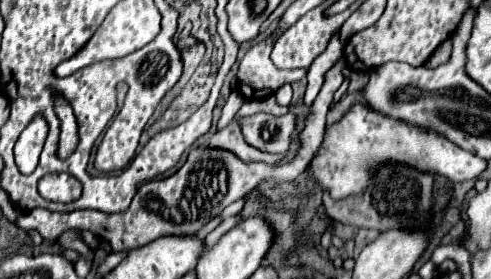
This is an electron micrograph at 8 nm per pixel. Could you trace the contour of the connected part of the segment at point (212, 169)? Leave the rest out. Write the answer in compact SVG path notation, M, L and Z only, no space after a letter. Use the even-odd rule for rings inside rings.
M338 61L328 73L326 81L322 85L322 91L318 93L314 105L310 107L310 117L306 121L306 129L300 133L302 147L294 161L284 163L284 165L266 165L266 163L244 163L236 155L228 151L218 151L218 149L192 149L186 163L166 179L154 179L144 183L136 197L132 199L132 205L124 213L102 213L102 211L92 211L92 209L82 209L82 211L70 211L70 213L52 213L48 209L34 209L30 213L22 213L16 221L16 227L22 231L38 231L46 241L56 241L64 231L68 229L88 229L100 239L104 239L112 251L110 253L120 253L120 251L132 251L138 247L144 247L146 243L164 237L164 235L192 235L200 231L210 219L220 215L224 207L234 203L240 197L246 197L258 183L264 179L278 179L278 181L292 181L296 179L312 161L314 153L318 151L322 139L324 139L324 129L326 129L326 113L328 105L342 85L342 67L344 63Z

